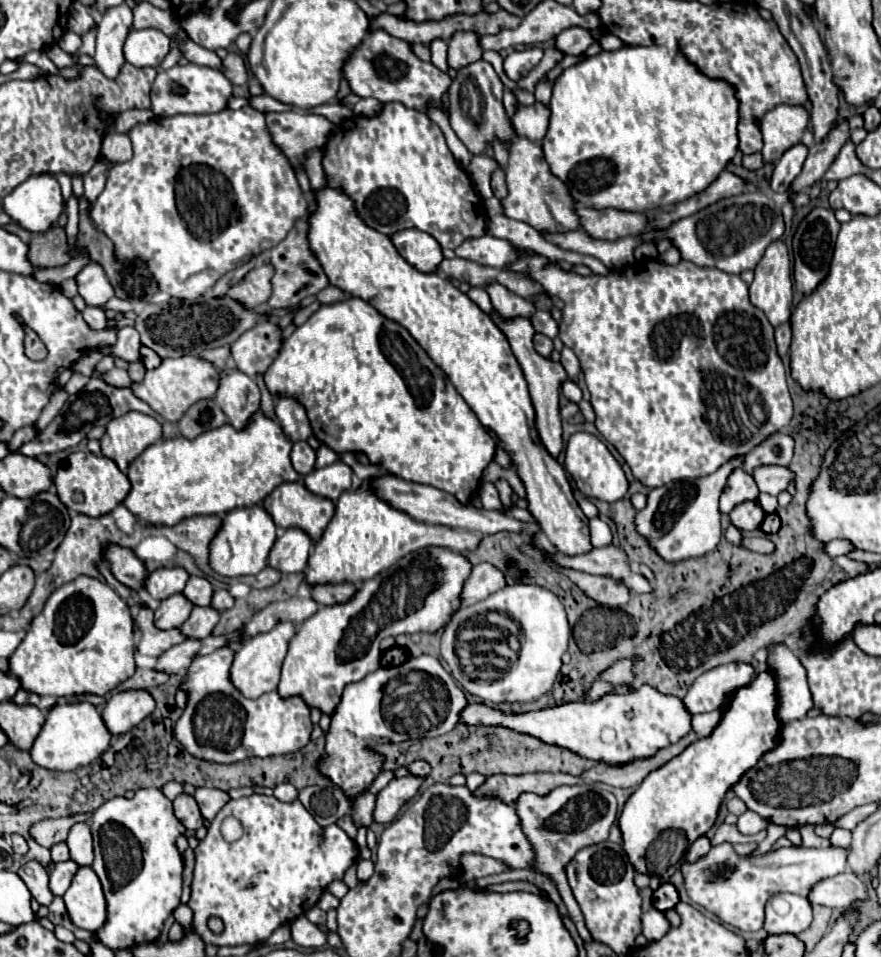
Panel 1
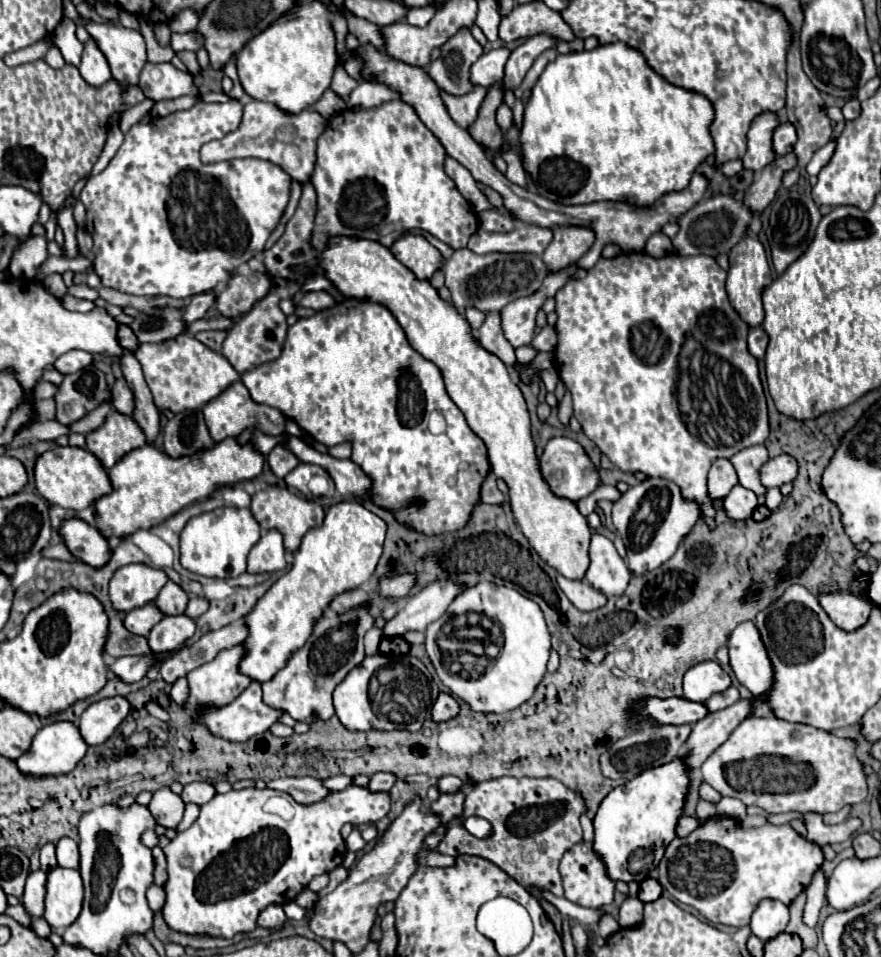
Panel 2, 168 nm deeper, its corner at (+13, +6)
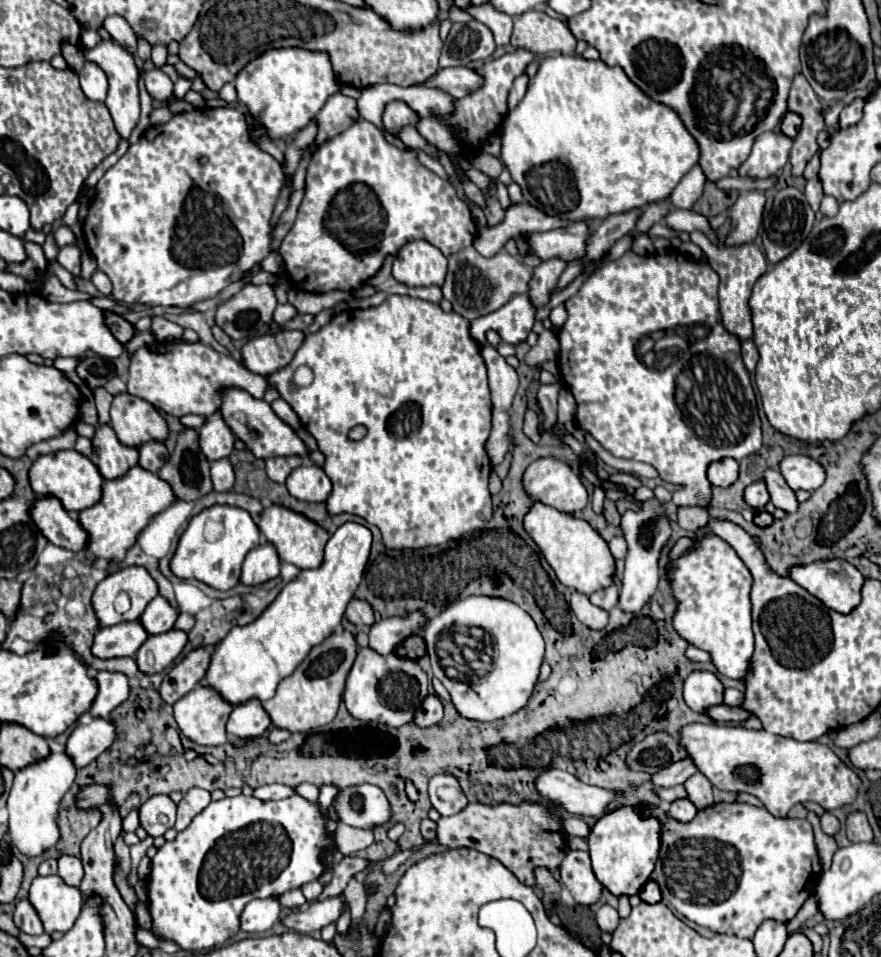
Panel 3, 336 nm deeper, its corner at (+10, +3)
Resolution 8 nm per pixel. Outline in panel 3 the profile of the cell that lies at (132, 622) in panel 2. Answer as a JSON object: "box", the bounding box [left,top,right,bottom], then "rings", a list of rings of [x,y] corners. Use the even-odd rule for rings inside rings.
{"box":[91,620,147,658],"rings":[[[135,620],[135,624],[115,624],[111,628],[99,628],[91,652],[97,658],[121,658],[121,656],[135,656],[141,644],[147,640],[147,632]]]}

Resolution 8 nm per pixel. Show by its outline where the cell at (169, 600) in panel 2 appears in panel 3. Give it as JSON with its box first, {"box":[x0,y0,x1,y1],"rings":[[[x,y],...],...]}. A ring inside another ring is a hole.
{"box":[139,596,177,636],"rings":[[[163,596],[153,598],[147,604],[143,616],[139,618],[143,628],[147,628],[149,636],[157,636],[157,634],[163,634],[163,632],[171,630],[175,620],[177,620],[177,610]]]}

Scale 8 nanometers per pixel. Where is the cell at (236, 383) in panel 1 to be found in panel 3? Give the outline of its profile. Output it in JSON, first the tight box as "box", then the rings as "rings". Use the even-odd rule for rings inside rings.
{"box":[199,412,235,462],"rings":[[[221,412],[209,416],[205,426],[199,430],[199,448],[203,448],[209,462],[227,458],[233,452],[233,442],[235,436],[221,418]]]}

